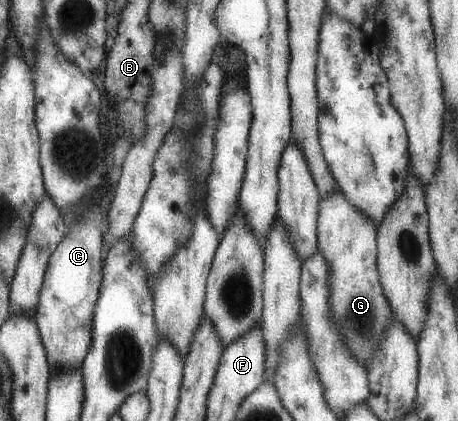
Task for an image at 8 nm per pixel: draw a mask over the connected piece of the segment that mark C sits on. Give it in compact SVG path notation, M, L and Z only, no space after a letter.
M98 206L86 213L86 219L74 223L70 233L56 246L49 257L33 319L45 349L52 372L76 368L85 358L91 338L93 309L101 284L100 246L104 232L104 215Z

